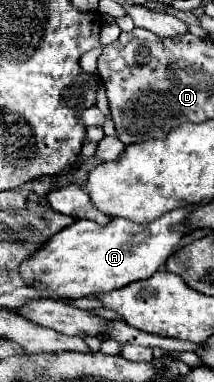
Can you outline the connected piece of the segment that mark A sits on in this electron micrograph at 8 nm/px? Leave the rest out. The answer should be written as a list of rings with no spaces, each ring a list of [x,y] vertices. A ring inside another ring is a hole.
[[[187,206],[167,212],[147,228],[125,218],[111,218],[107,226],[99,226],[91,220],[75,220],[71,226],[55,234],[55,238],[49,238],[47,246],[43,246],[35,258],[21,262],[19,272],[27,286],[31,286],[33,280],[33,288],[47,290],[51,292],[51,298],[57,300],[77,300],[91,294],[123,288],[135,280],[146,280],[173,254],[175,246],[183,238],[175,226],[185,222],[193,208],[195,206]]]

